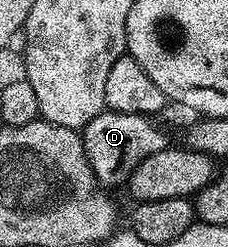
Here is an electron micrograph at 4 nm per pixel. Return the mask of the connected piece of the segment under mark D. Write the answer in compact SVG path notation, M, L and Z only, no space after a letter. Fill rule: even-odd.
M100 112L81 132L83 150L89 159L91 170L95 174L98 185L124 185L129 175L151 154L159 154L159 150L167 147L165 132L157 125L156 119L139 114L123 114L122 112Z

